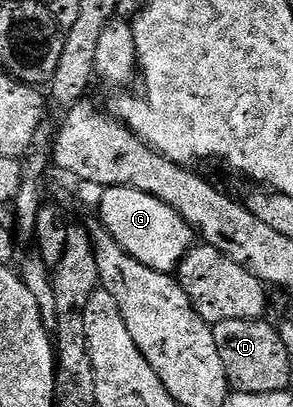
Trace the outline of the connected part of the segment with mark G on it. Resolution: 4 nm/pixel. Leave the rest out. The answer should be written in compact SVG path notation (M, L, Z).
M105 187L98 208L99 222L124 252L155 271L175 272L186 253L194 246L192 226L170 205L166 205L150 193L142 193L129 187Z

